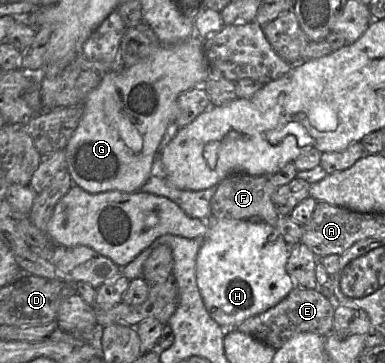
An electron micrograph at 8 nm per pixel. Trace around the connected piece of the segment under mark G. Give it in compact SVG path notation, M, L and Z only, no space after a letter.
M195 28L187 40L175 45L162 45L154 54L139 63L124 67L120 72L107 73L83 101L80 123L63 149L68 173L74 185L91 194L139 191L152 176L152 167L159 156L160 143L169 126L175 122L178 96L195 87L204 88L208 78L209 68L203 51L203 39Z

